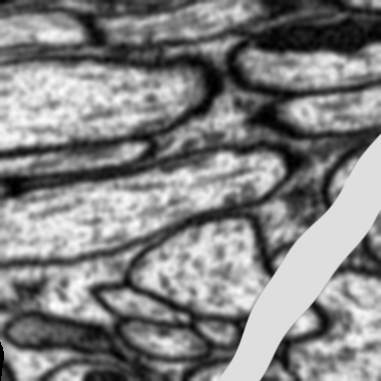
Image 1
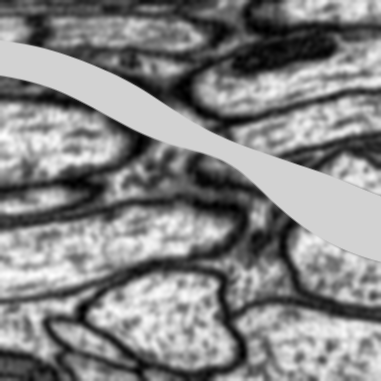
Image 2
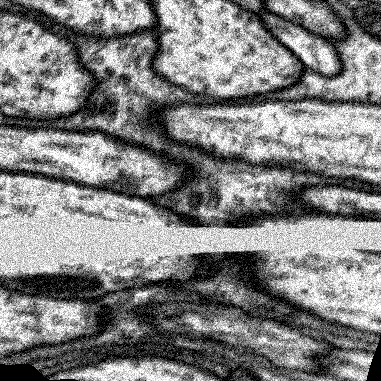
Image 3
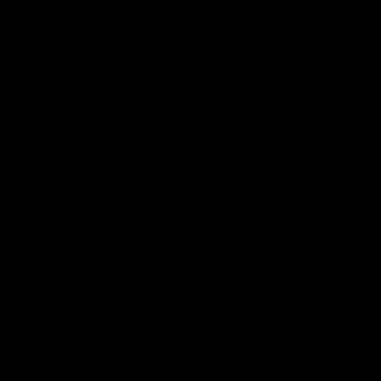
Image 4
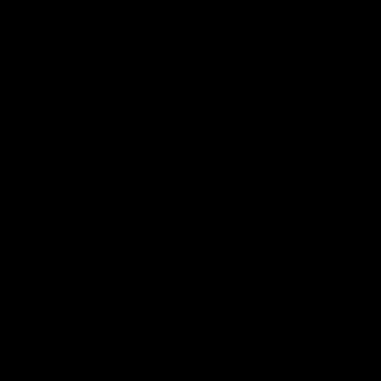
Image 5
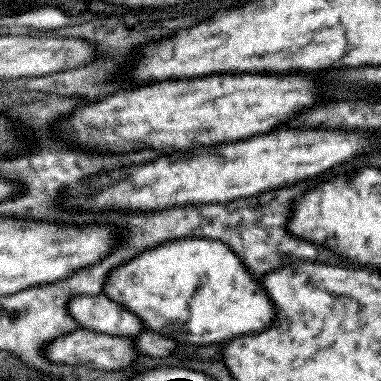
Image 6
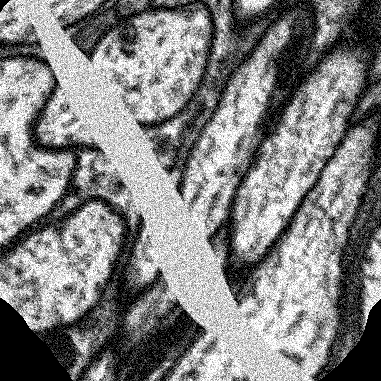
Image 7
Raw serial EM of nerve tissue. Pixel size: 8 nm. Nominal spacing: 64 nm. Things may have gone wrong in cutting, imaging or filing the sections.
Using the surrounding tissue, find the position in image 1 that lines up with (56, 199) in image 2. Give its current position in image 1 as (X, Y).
(91, 159)

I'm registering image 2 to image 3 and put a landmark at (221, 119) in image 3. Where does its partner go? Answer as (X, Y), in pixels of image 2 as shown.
(142, 247)

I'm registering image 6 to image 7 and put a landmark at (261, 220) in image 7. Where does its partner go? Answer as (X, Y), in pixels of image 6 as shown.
(235, 106)

